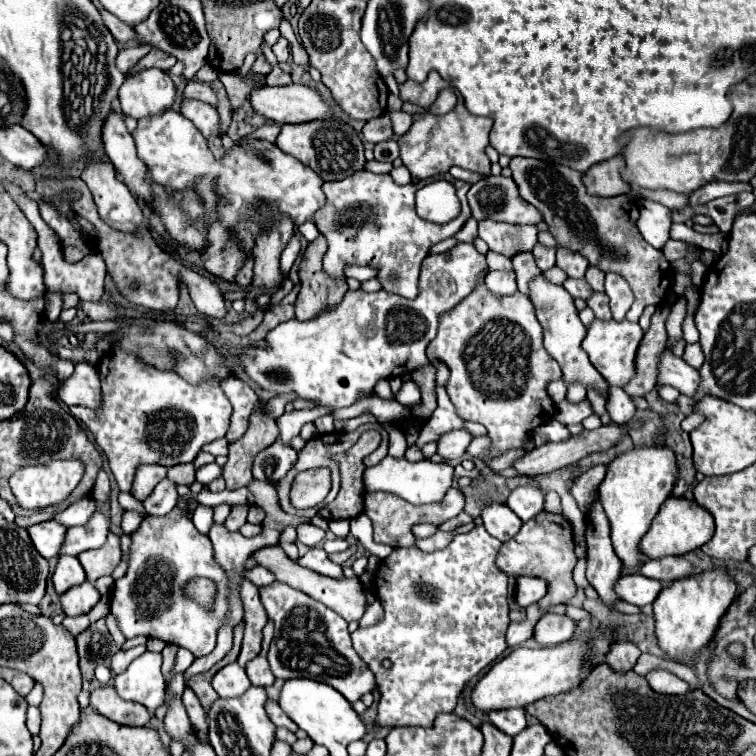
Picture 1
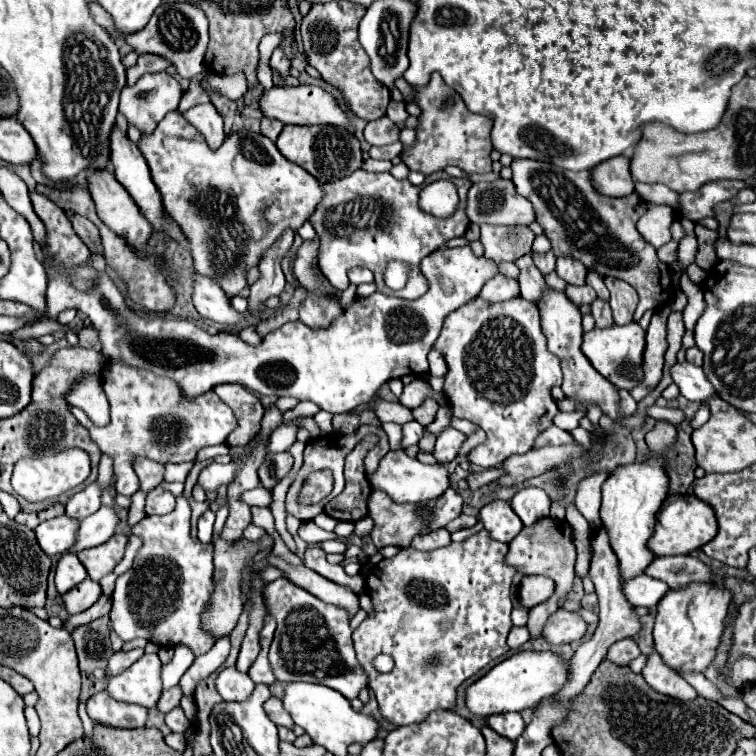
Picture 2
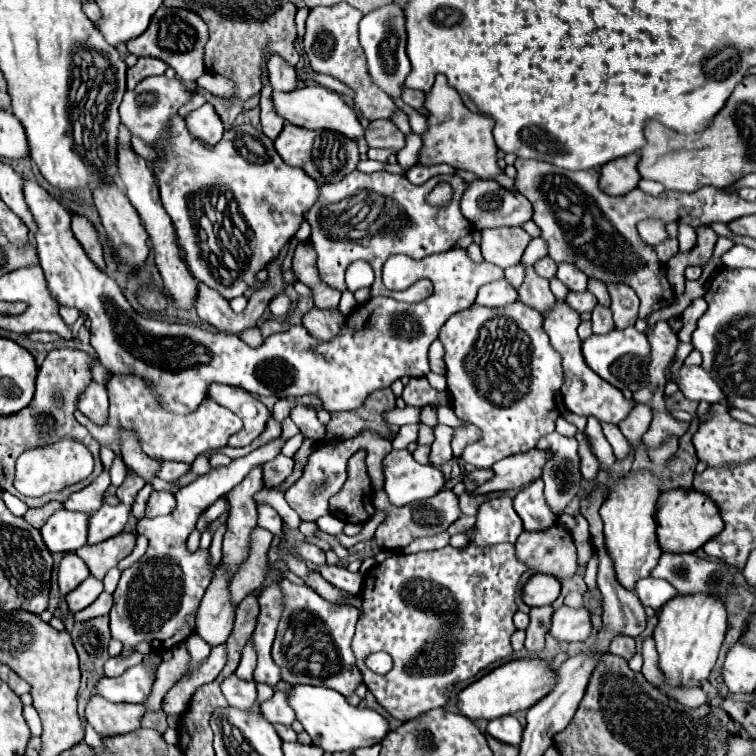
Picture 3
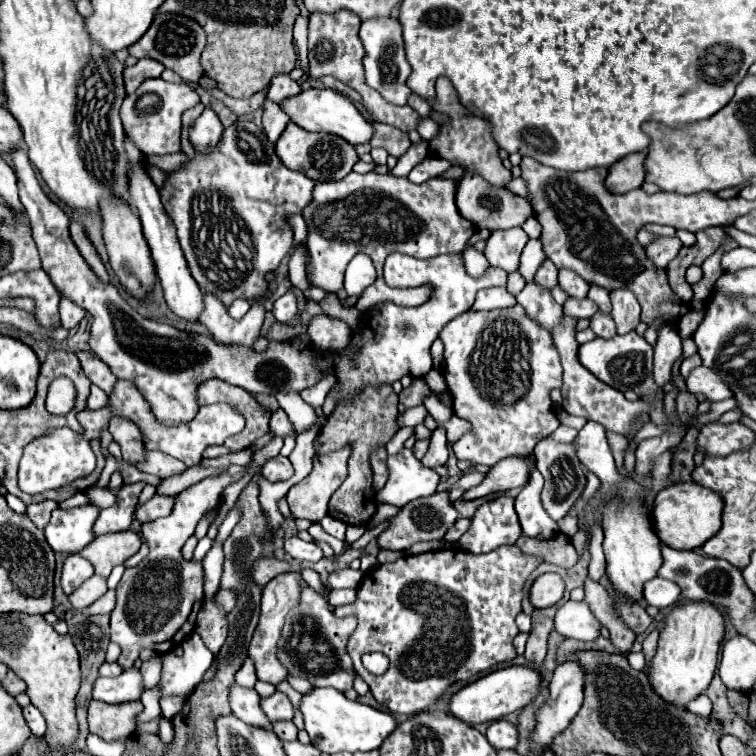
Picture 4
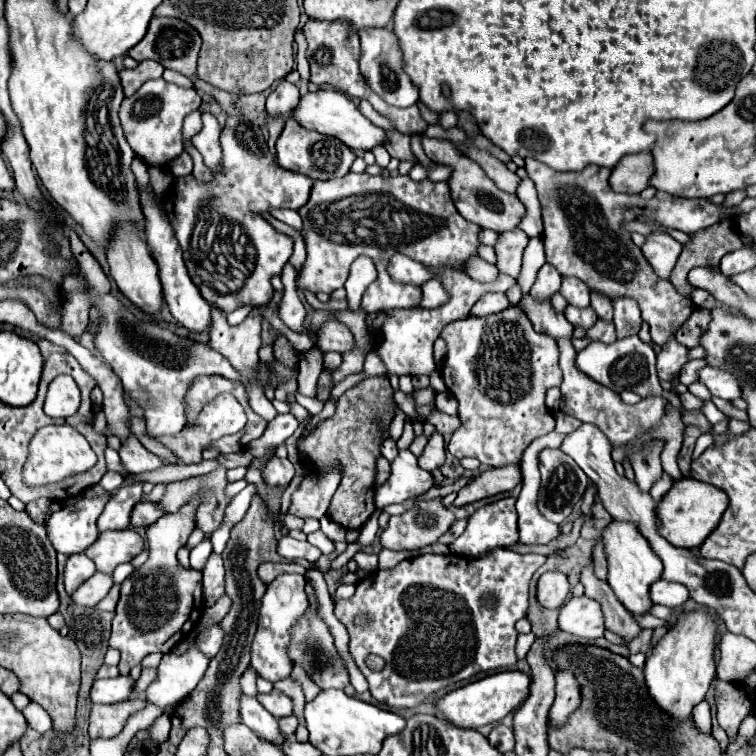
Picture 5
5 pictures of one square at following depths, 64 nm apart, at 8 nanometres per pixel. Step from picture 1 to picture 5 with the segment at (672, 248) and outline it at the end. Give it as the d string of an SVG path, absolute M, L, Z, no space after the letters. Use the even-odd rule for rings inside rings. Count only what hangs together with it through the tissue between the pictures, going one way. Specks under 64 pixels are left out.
M660 232L648 234L642 244L642 254L646 256L646 260L650 262L654 272L664 280L670 280L670 274L674 268L674 258L676 258L676 254L680 254L680 250L682 250L680 242L676 242L668 234L660 234Z

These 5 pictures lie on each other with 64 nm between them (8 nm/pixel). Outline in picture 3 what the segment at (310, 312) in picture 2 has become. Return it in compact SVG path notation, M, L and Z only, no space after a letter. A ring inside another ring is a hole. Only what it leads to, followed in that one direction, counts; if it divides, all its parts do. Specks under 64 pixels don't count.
M314 308L312 312L308 312L302 320L304 328L308 330L310 336L316 336L318 340L332 340L340 334L340 328L344 326L344 320L342 320L344 314L340 314L338 310L320 310L320 308Z

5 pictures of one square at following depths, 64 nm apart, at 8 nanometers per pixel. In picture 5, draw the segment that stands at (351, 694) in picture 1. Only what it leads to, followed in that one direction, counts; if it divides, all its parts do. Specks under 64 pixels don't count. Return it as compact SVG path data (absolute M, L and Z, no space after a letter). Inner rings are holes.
M318 604L314 606L314 616L312 618L302 616L298 620L298 624L292 628L292 644L288 646L288 652L290 652L290 658L294 662L300 662L306 668L306 672L312 676L312 680L322 690L330 690L330 688L342 690L350 684L348 672L342 664L342 658L338 656L338 652L334 648L334 638L332 638L328 626L324 624L324 620L318 616Z

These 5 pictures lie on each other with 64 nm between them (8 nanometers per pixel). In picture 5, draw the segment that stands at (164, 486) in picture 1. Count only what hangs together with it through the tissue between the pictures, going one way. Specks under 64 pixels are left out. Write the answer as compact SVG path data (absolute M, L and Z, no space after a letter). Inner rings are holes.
M138 502L136 508L132 510L132 518L130 518L130 526L132 528L146 528L150 524L154 524L158 518L162 516L162 510L158 510L156 504L152 502Z

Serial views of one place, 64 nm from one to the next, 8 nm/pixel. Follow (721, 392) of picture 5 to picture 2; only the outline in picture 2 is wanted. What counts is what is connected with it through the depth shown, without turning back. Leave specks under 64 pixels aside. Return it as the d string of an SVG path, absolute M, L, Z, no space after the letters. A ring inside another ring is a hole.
M688 362L684 364L674 364L670 368L672 380L674 384L680 388L680 394L686 400L692 402L704 402L710 400L712 396L716 396L716 390L712 384L708 384L708 378L704 376L704 370L700 366L692 366Z

